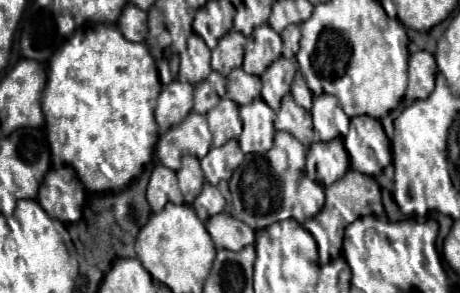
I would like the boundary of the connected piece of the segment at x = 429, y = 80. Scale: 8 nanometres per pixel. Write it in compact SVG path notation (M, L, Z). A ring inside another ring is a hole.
M417 51L409 57L409 87L405 93L407 103L417 99L427 99L435 87L437 63L427 51Z

